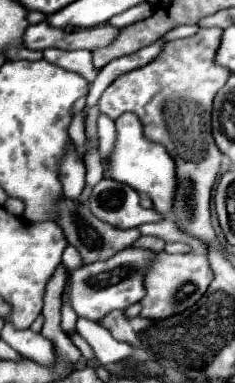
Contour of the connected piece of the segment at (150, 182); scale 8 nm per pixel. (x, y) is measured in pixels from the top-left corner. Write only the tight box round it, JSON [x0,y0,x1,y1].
[109,113,175,217]

